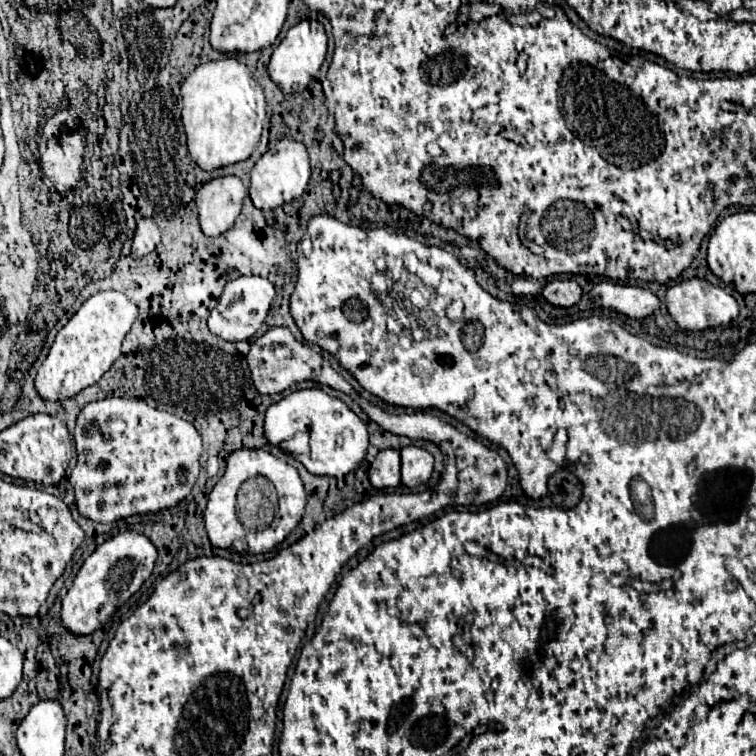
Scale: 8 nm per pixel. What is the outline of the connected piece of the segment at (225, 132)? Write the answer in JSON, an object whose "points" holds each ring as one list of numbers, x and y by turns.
{"points":[[219,58,199,64,183,82,181,96,189,154,203,170,217,170,251,156,265,122,265,96,245,62]]}

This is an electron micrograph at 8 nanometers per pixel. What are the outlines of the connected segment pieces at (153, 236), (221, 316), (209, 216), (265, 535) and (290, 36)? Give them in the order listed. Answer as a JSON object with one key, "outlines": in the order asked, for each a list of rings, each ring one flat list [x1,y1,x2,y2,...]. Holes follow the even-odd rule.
{"outlines":[[[141,218,133,234,131,258,143,258,155,250,161,240,161,228,153,218]],[[241,276,225,286,225,290,219,298,219,304,209,314,209,330,227,342,249,340,261,328,265,316,269,314,273,298,275,298,275,288,267,278]],[[219,176,205,182,197,196,199,224,205,236,219,236,227,232,243,208,247,188,237,176]],[[241,448,229,456,225,474,209,494,207,510,203,514,205,530,211,544,217,548,233,548,233,542,243,540,251,554,263,554,281,544,285,536,301,522,305,504,307,494,303,482,291,464,279,460,267,450],[271,482,275,488,271,488],[275,508,279,508,277,514],[263,528,267,530,263,532]],[[305,18,305,20,297,22,287,32,287,36,281,40,281,44,273,50,271,62,267,66,269,76,285,94,303,92,307,88,307,84,311,82,311,78,319,72,319,68,325,60,325,52,327,52,327,34,325,34,323,24,315,18]]]}

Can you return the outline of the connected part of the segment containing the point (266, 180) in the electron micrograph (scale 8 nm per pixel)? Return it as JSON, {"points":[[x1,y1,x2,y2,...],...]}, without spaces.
{"points":[[279,140,255,162,251,170,251,186,249,186,251,200,259,210,273,210,285,202,299,198,305,192,309,178,311,178,311,166,305,144,295,140]]}

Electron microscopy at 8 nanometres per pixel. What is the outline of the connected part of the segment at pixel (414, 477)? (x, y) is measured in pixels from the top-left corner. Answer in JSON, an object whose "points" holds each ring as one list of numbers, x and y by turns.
{"points":[[405,446,401,450,401,482,405,486,419,486,431,478,433,456,425,448]]}

